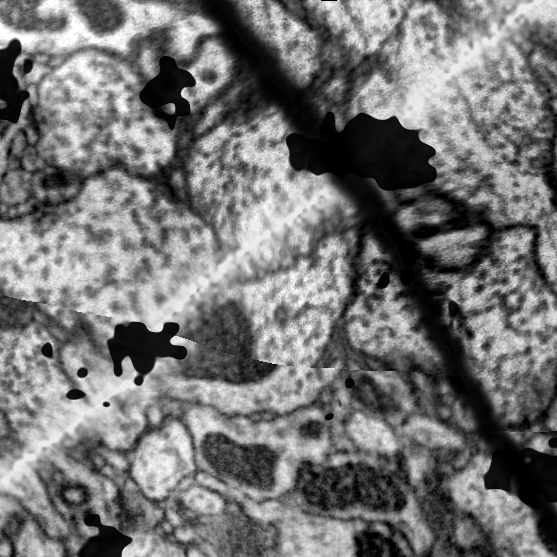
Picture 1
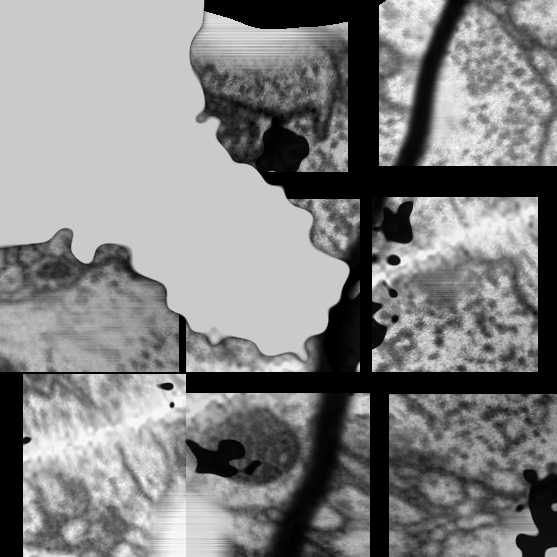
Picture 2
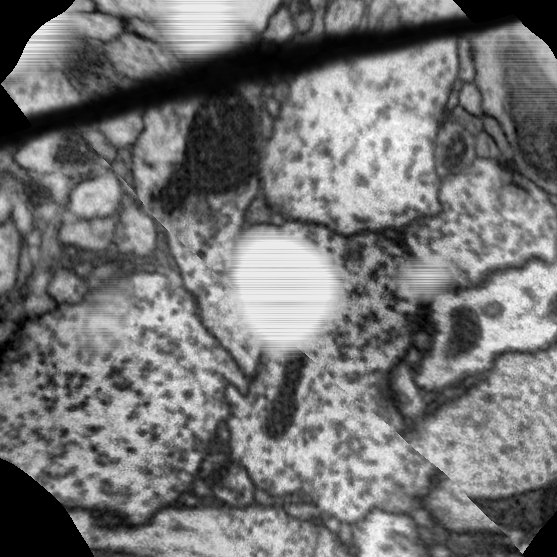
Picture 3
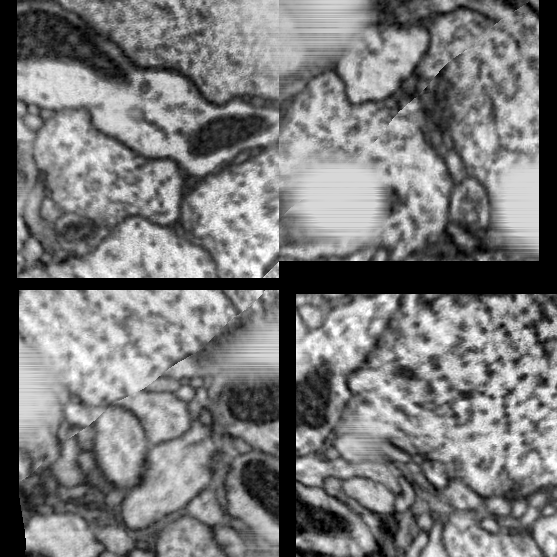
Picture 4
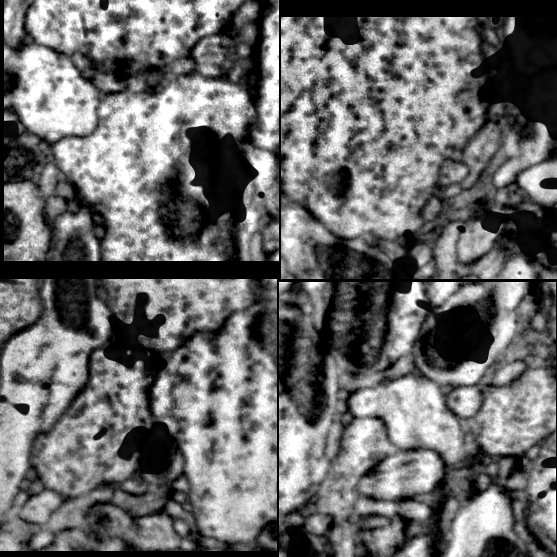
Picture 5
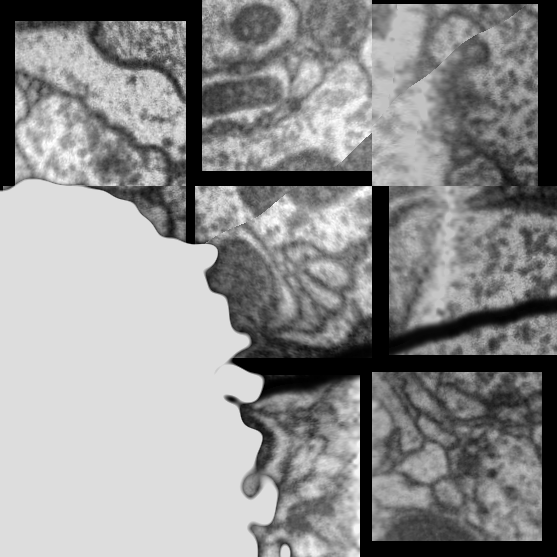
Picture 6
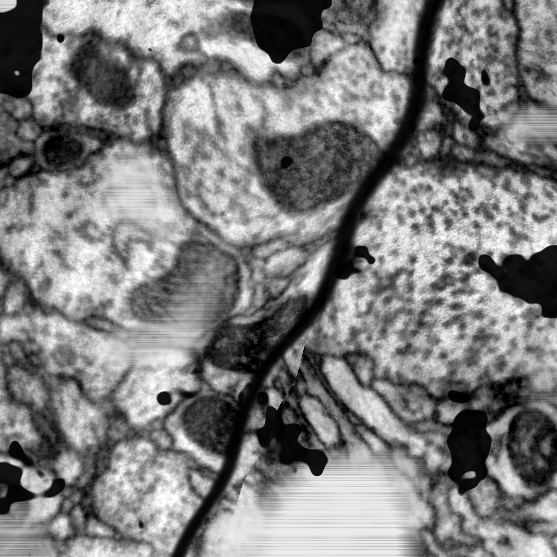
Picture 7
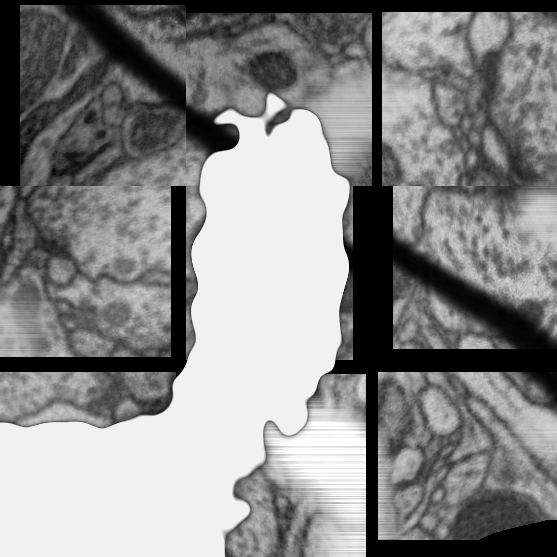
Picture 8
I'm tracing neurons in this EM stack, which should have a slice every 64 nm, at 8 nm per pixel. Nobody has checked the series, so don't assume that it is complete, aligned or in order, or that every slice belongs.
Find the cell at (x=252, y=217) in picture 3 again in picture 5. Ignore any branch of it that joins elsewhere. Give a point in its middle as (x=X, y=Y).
(x=300, y=297)

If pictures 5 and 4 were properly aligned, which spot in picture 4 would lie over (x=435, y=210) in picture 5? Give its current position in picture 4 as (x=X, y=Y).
(x=394, y=458)

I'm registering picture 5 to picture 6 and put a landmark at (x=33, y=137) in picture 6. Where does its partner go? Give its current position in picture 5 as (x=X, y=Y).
(x=69, y=487)

